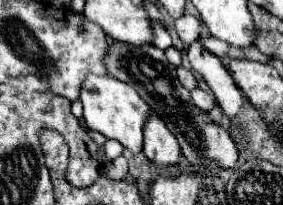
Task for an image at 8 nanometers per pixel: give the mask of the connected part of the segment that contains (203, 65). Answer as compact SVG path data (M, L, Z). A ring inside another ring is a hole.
M198 40L188 48L188 60L192 64L192 70L198 72L206 80L206 84L210 86L210 90L216 96L218 106L228 116L234 118L234 116L238 116L238 112L244 106L248 106L246 102L242 102L242 92L234 84L232 76L224 70L224 66L220 64L218 56L214 56L208 50L204 50Z

